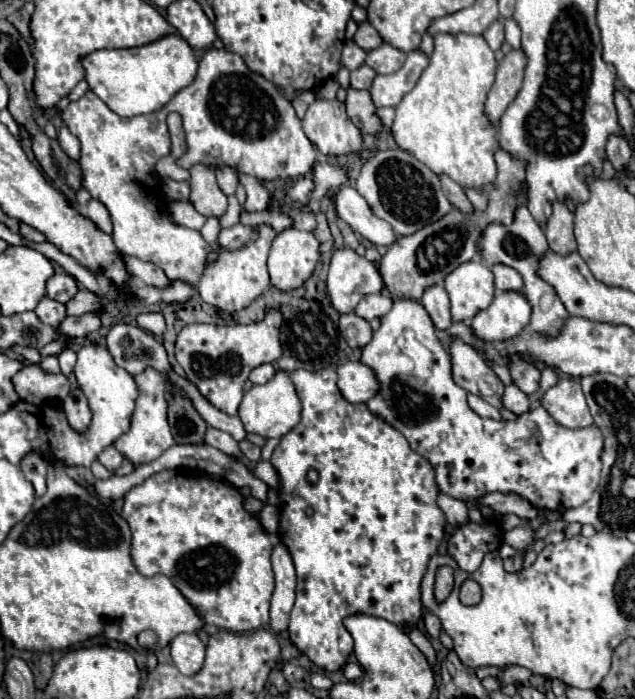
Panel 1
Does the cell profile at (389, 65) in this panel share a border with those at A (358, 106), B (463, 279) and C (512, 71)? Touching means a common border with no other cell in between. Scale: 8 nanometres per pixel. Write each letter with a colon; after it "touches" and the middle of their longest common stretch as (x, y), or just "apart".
A: apart
B: apart
C: apart

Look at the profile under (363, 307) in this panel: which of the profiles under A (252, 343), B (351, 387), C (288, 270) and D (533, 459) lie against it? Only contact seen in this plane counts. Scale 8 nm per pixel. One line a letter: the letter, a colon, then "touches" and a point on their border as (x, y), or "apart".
A: apart
B: apart
C: apart
D: touches (390, 309)

